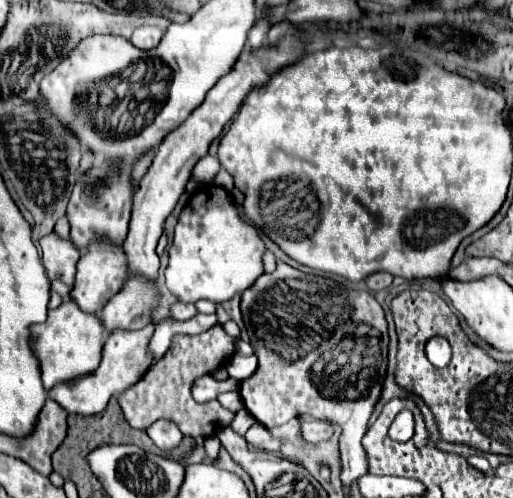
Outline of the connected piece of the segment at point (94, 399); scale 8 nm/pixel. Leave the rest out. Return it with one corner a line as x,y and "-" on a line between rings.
154,323
144,329
136,329
136,331
114,329
106,339
106,345
102,351
102,361
100,361
98,369
88,375
76,377
70,383
54,385
52,391
48,391
48,397
52,397
56,403
60,403
60,407
64,407
68,413
92,415
96,411
102,411
114,393
122,393
128,387
136,385
138,379
146,373
148,365
152,363
152,353
150,353
148,345
154,335
154,329
156,329

